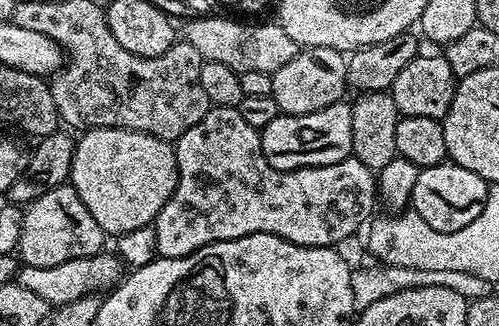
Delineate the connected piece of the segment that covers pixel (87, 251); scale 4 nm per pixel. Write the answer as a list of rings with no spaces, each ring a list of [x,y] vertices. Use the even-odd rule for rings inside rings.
[[[65,183],[26,205],[18,257],[30,267],[58,267],[58,263],[69,259],[94,256],[105,248],[104,241],[106,235],[102,227],[98,227],[94,215],[86,211],[86,203],[78,199],[78,191],[74,191],[71,183]]]

